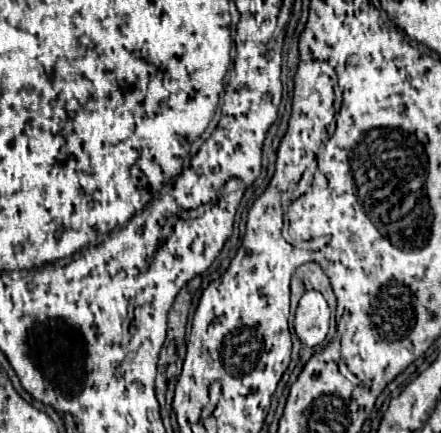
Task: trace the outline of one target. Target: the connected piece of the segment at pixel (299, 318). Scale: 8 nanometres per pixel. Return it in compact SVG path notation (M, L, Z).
M306 292L296 308L294 330L302 344L318 346L328 334L330 308L320 292Z

